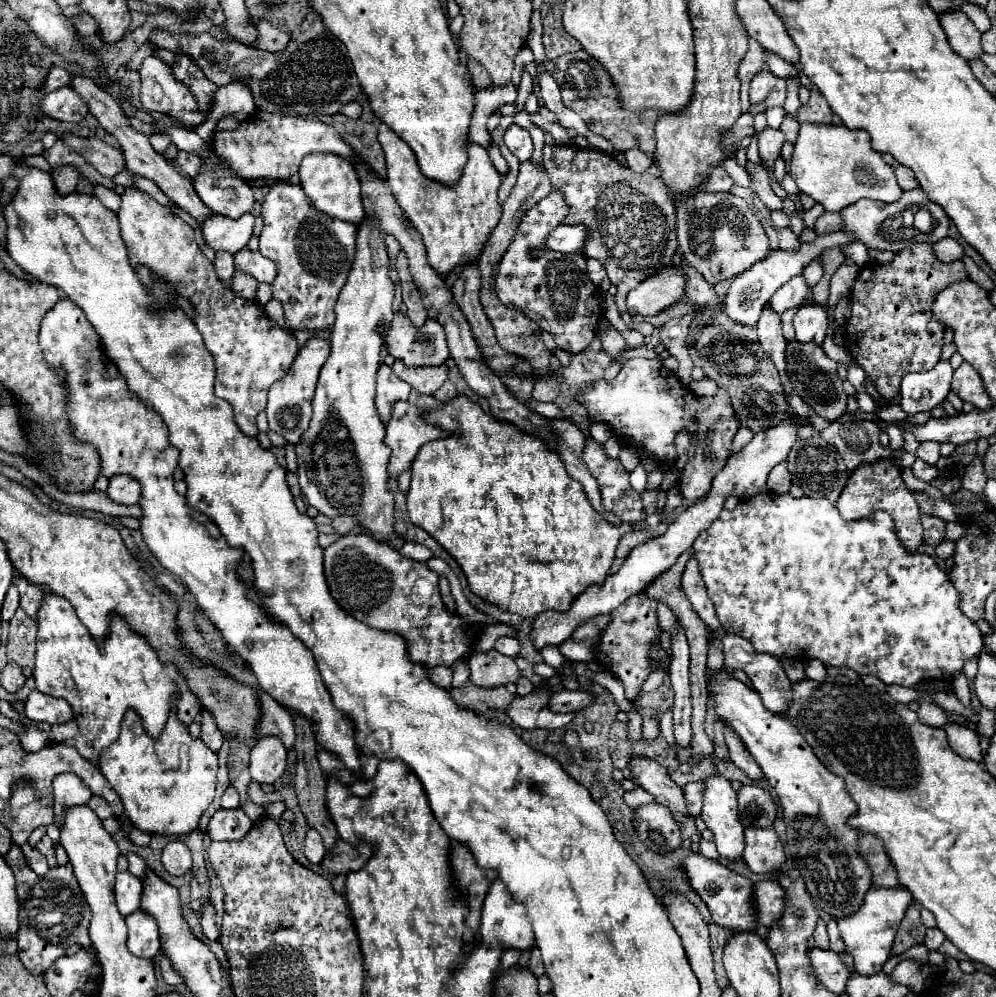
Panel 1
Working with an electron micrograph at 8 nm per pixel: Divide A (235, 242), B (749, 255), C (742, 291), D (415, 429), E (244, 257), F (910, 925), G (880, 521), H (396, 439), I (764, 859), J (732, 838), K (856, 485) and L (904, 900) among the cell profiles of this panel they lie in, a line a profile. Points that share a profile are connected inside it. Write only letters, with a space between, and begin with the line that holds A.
A
B
C
D H
E
F
G
I
J
K
L

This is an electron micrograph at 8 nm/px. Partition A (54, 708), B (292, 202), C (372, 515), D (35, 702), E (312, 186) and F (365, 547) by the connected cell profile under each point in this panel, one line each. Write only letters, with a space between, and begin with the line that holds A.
A D
B
C
E
F

